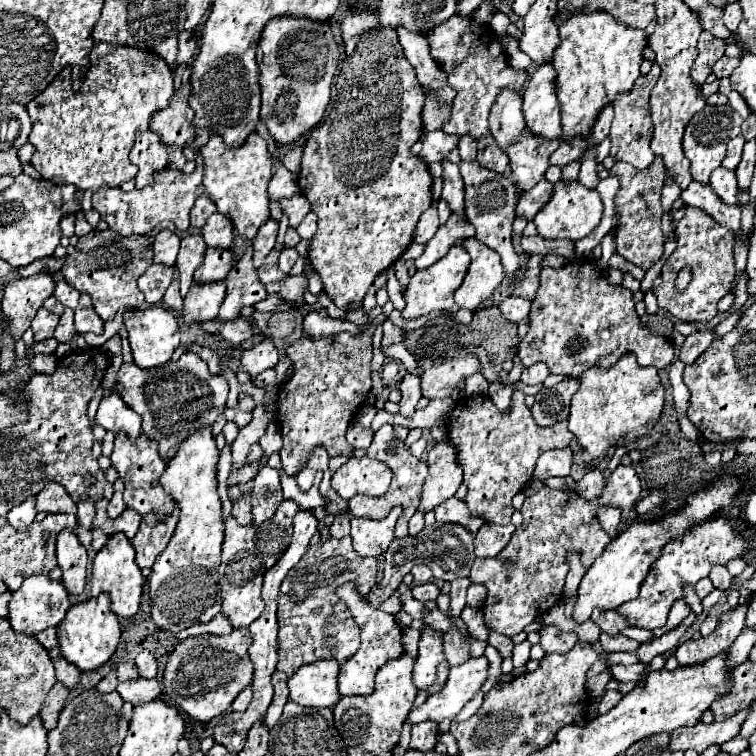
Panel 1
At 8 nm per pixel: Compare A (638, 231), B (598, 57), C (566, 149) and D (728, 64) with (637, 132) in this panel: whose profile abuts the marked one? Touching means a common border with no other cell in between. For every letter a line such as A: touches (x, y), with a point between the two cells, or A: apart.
A: touches (636, 167)
B: touches (626, 92)
C: apart
D: apart

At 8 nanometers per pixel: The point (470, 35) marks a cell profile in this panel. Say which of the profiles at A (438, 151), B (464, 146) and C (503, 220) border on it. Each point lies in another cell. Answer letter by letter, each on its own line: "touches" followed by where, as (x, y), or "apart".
A: touches (450, 133)
B: touches (476, 142)
C: touches (490, 169)

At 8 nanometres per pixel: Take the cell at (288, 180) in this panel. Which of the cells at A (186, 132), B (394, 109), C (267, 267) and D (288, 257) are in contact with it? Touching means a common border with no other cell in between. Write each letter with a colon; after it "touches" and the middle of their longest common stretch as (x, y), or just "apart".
A: apart
B: touches (297, 183)
C: apart
D: apart

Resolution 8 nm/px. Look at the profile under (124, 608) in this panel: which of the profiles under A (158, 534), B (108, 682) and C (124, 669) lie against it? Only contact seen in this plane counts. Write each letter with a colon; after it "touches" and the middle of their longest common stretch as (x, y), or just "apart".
A: touches (135, 554)
B: apart
C: apart

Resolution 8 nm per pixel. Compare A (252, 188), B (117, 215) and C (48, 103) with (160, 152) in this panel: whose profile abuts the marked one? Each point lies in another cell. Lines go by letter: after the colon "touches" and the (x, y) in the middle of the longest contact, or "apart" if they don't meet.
A: apart
B: touches (152, 179)
C: touches (131, 150)

